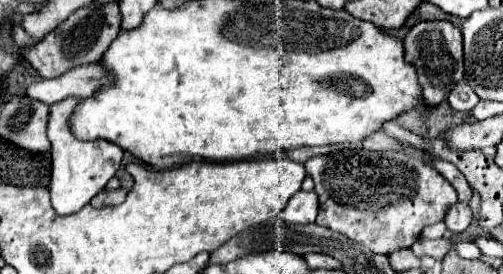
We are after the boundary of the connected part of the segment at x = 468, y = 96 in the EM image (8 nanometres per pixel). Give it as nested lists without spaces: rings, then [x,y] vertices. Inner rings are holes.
[[[461,80],[461,82],[451,90],[451,94],[449,94],[447,100],[449,100],[449,104],[451,104],[453,110],[471,112],[473,106],[479,102],[479,96],[471,90],[471,86],[469,86],[465,80]]]

